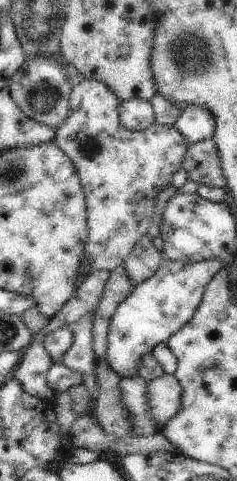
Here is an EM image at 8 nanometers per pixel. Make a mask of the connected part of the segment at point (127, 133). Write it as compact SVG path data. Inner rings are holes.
M82 80L70 93L70 115L57 128L54 145L68 155L86 195L88 239L83 251L91 271L114 271L149 231L158 195L182 168L189 141L178 128L152 123L144 131L122 127L120 101L101 81Z

